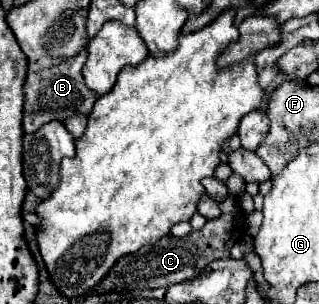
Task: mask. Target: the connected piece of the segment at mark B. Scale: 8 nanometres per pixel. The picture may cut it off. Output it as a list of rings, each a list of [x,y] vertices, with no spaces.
[[[84,46],[76,56],[60,62],[58,66],[52,68],[44,68],[40,72],[30,72],[26,76],[26,84],[24,84],[24,132],[38,132],[44,124],[58,120],[58,122],[66,122],[68,116],[72,114],[90,114],[94,102],[98,100],[96,92],[92,92],[86,84],[84,84],[84,76],[82,76],[82,66],[86,62],[86,52],[88,48]]]

